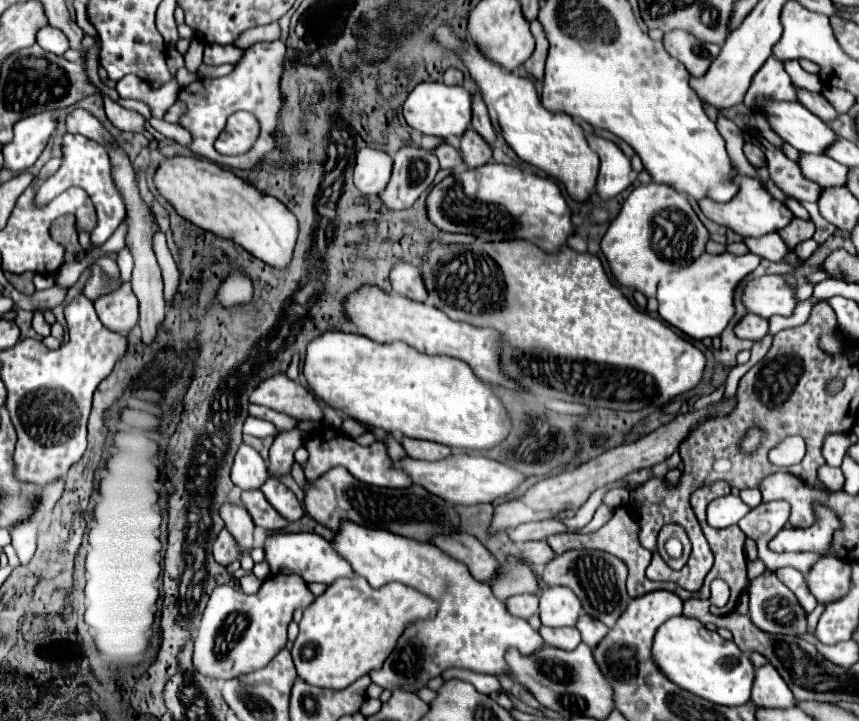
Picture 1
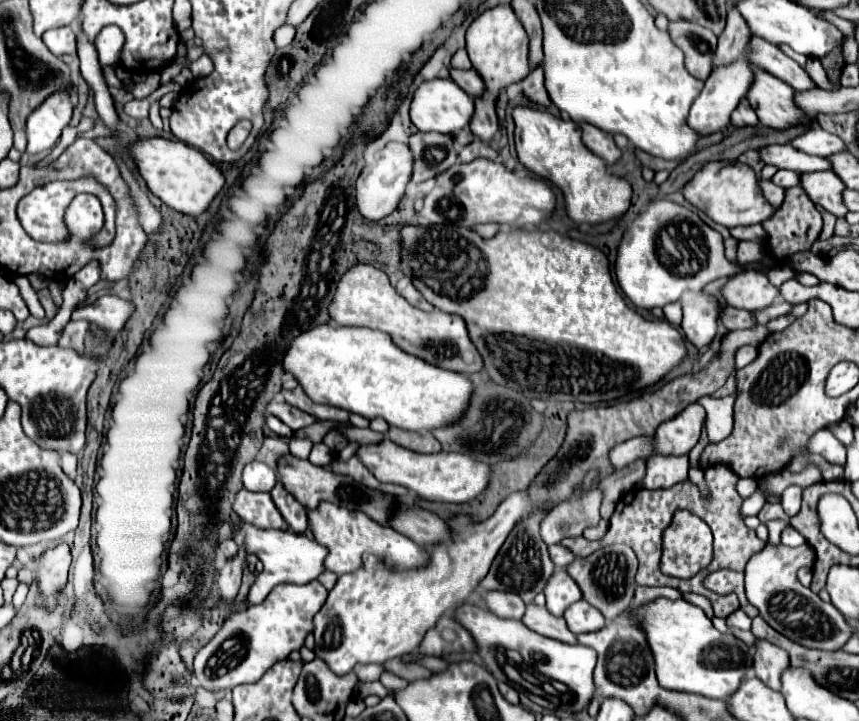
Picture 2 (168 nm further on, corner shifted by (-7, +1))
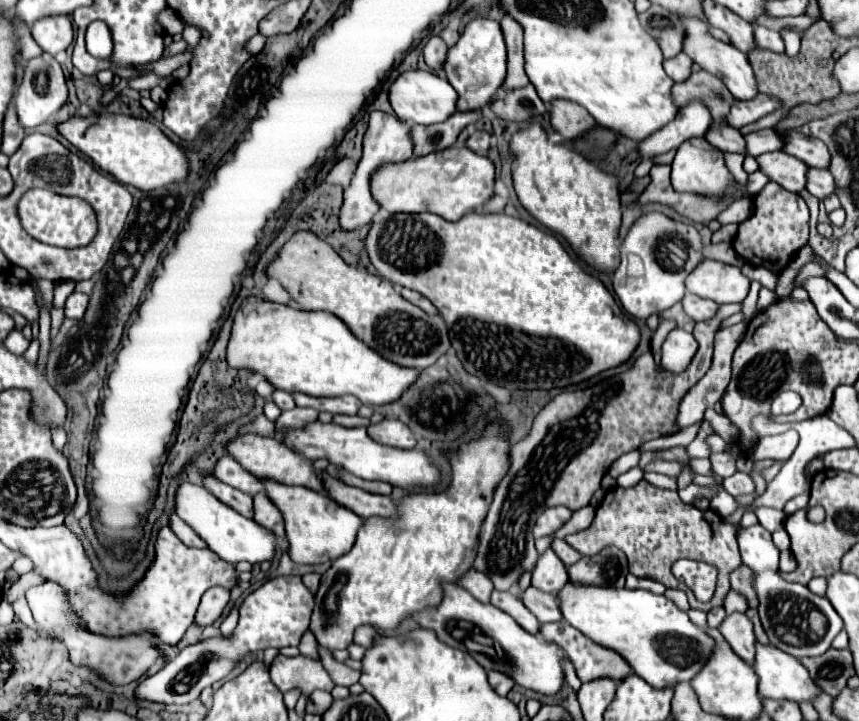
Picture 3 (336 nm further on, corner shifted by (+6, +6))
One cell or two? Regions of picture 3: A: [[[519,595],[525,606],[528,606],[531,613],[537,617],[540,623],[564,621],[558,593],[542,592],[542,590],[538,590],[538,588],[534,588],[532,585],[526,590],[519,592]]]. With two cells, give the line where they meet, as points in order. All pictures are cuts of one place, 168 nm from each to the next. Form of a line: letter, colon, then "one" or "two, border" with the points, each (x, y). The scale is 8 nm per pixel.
A: one

